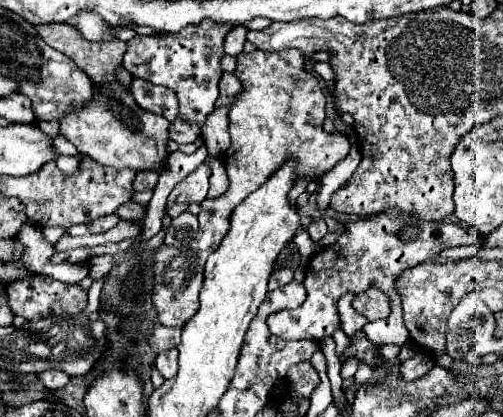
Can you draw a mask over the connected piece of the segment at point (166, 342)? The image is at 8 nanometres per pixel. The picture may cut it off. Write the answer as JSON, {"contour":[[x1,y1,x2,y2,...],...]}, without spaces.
{"contour":[[160,325,152,331,150,343,156,353,164,353,168,349,174,349,180,343,180,329,166,329]]}

